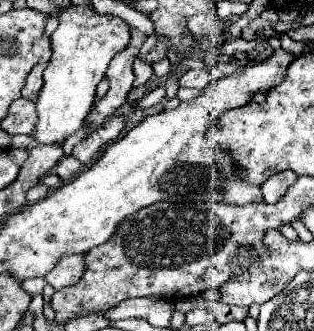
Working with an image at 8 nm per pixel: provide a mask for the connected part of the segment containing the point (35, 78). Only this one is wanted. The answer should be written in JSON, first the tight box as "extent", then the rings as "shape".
{"extent":[23,64,47,100],"shape":[[[37,64],[37,68],[31,70],[31,74],[27,76],[27,84],[23,88],[23,96],[29,100],[37,100],[41,88],[43,88],[43,70],[47,68],[47,64]]]}

